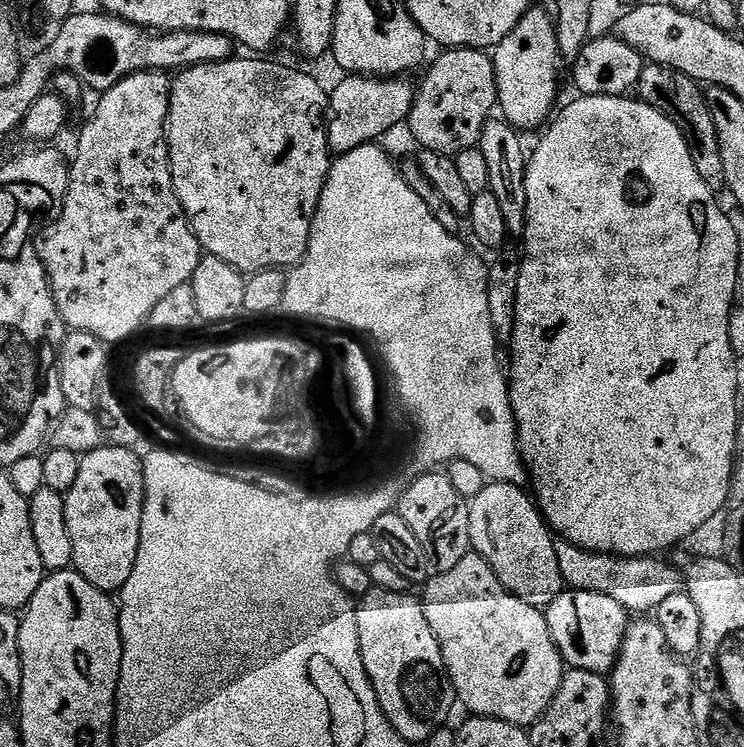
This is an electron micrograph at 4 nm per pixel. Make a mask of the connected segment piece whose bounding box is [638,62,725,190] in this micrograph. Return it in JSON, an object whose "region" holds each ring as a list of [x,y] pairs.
{"region":[[[648,62],[645,63],[640,75],[638,96],[645,104],[654,106],[662,114],[666,114],[666,118],[670,118],[670,122],[674,122],[674,126],[682,130],[692,151],[694,166],[698,166],[698,174],[702,174],[702,178],[714,190],[723,189],[725,182],[722,156],[719,154],[719,138],[715,130],[714,118],[708,109],[705,89],[686,74],[671,69],[670,66]]]}

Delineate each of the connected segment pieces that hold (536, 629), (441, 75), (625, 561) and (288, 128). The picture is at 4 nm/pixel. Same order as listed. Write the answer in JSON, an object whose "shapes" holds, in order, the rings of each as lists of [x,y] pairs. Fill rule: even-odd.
{"shapes":[[[[475,554],[462,558],[454,570],[433,575],[423,585],[422,591],[426,622],[430,622],[434,638],[438,638],[455,699],[459,703],[461,700],[472,711],[469,713],[473,717],[501,720],[507,724],[517,724],[523,729],[542,719],[545,710],[554,702],[566,671],[564,660],[550,634],[547,615],[506,591],[491,566]]],[[[454,48],[441,53],[433,62],[432,69],[425,74],[424,81],[418,84],[416,101],[412,104],[412,113],[408,116],[406,124],[407,127],[412,127],[412,136],[421,144],[421,149],[455,157],[457,152],[479,145],[486,122],[493,119],[497,111],[496,71],[491,55],[479,48]]],[[[567,542],[557,543],[558,570],[562,570],[562,578],[569,589],[578,592],[606,594],[606,598],[614,598],[630,614],[655,613],[666,598],[681,591],[682,576],[671,563],[663,564],[663,559],[651,556],[609,556],[603,552],[585,552],[584,549]]],[[[229,58],[217,60],[211,64],[195,64],[193,68],[185,68],[180,77],[172,80],[172,94],[168,102],[168,123],[166,139],[168,141],[168,158],[172,161],[172,181],[178,202],[198,238],[201,249],[209,256],[222,258],[222,262],[230,262],[239,272],[251,274],[265,272],[268,268],[281,270],[291,269],[303,260],[308,253],[312,219],[318,210],[320,195],[332,169],[333,157],[328,147],[328,115],[330,112],[330,96],[312,76],[299,72],[296,68],[287,68],[284,64],[275,64],[272,58],[248,58],[252,60],[236,60]]]]}

